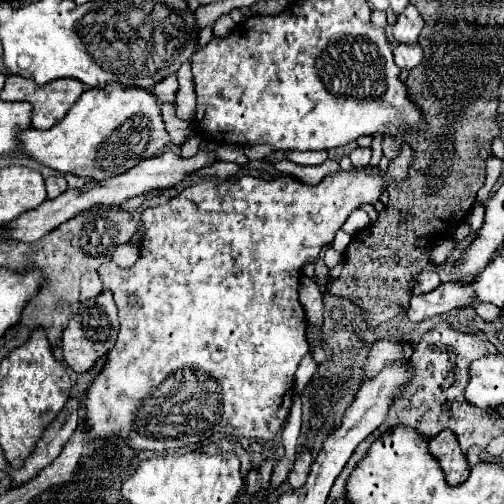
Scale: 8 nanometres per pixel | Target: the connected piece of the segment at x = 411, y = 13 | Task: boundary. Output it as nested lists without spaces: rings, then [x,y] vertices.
[[[409,4],[409,6],[405,8],[405,12],[401,12],[401,14],[397,16],[397,22],[395,22],[395,26],[393,26],[393,36],[395,36],[401,44],[405,44],[405,46],[415,46],[415,44],[417,44],[417,38],[419,38],[419,34],[421,34],[421,30],[423,30],[423,26],[425,26],[425,22],[423,22],[421,14],[417,12],[415,6]]]

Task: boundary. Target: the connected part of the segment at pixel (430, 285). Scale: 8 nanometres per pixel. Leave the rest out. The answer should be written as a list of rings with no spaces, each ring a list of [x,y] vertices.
[[[425,270],[421,272],[415,280],[413,280],[413,294],[425,294],[431,292],[433,288],[437,288],[441,284],[439,274],[435,270]]]

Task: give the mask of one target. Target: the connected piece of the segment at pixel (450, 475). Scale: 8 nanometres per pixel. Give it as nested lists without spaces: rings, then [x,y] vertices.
[[[443,430],[435,438],[431,438],[429,450],[435,458],[439,458],[439,464],[445,472],[445,480],[451,486],[459,486],[467,480],[469,464],[467,464],[465,454],[459,448],[457,436],[451,430]]]

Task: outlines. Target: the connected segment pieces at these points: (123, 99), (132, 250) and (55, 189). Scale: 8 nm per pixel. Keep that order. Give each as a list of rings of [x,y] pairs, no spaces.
[[[107,84],[105,88],[89,88],[79,100],[71,106],[67,116],[49,130],[29,128],[21,132],[21,152],[33,156],[37,162],[59,170],[73,172],[77,176],[87,176],[91,180],[107,180],[111,176],[123,174],[129,168],[137,166],[145,158],[153,158],[171,144],[171,136],[163,124],[163,116],[157,104],[157,98],[151,90],[145,88],[121,88],[121,84]]]
[[[125,244],[125,246],[119,246],[115,250],[113,262],[119,268],[131,268],[137,262],[137,256],[139,256],[139,248],[137,246],[131,246],[131,244]]]
[[[51,176],[45,180],[47,184],[47,198],[57,198],[59,194],[63,194],[67,190],[67,182],[65,182],[65,176]]]

